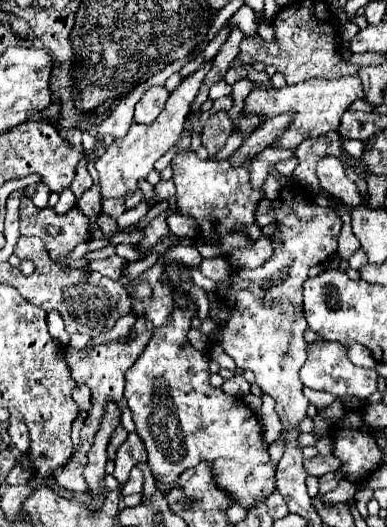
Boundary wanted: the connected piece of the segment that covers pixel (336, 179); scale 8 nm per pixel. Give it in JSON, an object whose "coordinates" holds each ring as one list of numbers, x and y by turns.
{"coordinates":[[321,158,317,162,317,178,319,178,321,190,325,190,327,194,339,198,349,208,359,206,361,202,365,202,359,186,347,176,341,160]]}

